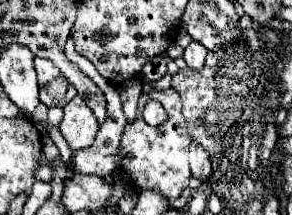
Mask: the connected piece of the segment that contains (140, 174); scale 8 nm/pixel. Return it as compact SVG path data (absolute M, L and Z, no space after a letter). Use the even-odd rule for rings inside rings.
M166 88L166 90L152 90L148 94L142 94L138 100L138 112L134 122L130 122L124 128L122 134L122 148L118 148L120 154L120 170L132 178L132 182L136 184L136 190L156 190L162 192L166 198L178 198L182 194L184 188L188 188L190 182L190 166L188 166L188 146L190 146L190 134L186 128L186 118L182 116L182 102L178 98L178 92L174 92L174 88ZM156 98L162 102L166 112L168 112L168 122L164 122L162 126L148 126L142 118L142 108L144 104Z

